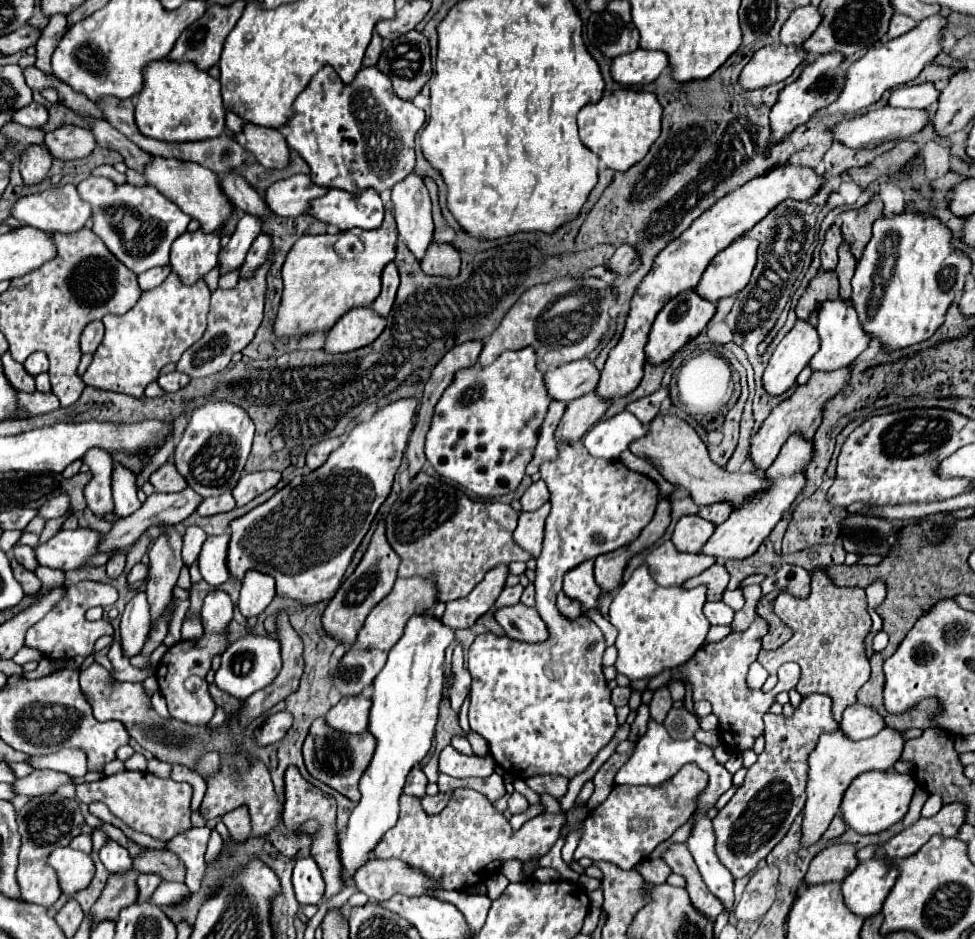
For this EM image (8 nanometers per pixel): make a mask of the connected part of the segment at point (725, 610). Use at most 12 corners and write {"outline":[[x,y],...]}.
{"outline":[[707,601],[703,613],[711,625],[731,625],[733,609]]}

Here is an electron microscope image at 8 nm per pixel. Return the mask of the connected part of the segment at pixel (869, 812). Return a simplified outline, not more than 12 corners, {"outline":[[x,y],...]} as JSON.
{"outline":[[895,771],[853,779],[841,817],[881,833],[907,813],[917,783]]}

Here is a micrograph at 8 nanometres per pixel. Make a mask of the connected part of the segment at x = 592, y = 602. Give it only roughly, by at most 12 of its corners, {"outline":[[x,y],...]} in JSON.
{"outline":[[593,559],[569,569],[563,591],[583,609],[597,607],[601,591]]}

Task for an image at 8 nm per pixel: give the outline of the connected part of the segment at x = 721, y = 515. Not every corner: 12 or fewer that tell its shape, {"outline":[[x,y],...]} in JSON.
{"outline":[[793,433],[739,509],[701,507],[717,523],[701,551],[745,559],[807,483],[815,445]]}

